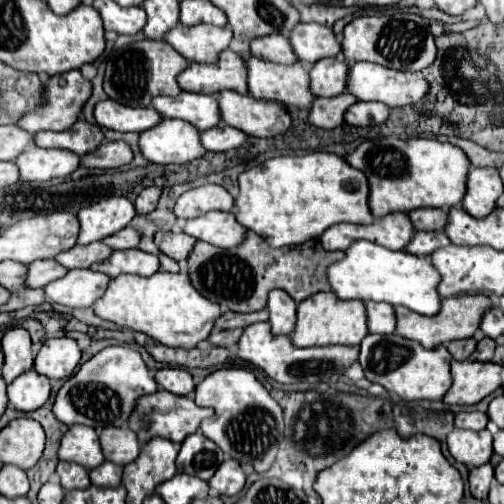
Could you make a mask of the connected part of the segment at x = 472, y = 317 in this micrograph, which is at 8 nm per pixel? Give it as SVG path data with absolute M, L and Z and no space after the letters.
M482 296L444 298L442 300L442 310L434 318L426 318L426 316L420 316L420 314L404 308L404 306L396 306L396 318L398 318L396 334L400 334L402 338L408 338L408 340L416 340L424 348L434 348L434 346L440 346L440 344L448 344L452 340L472 338L480 328L482 316L490 308L494 308L494 300L492 298L482 298Z

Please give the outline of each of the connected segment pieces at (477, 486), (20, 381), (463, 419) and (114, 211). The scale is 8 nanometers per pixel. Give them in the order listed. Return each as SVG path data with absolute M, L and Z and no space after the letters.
M484 464L484 466L478 466L478 468L470 470L470 492L472 492L474 498L486 500L492 482L494 482L492 464Z
M36 370L20 374L12 384L8 384L8 400L16 410L30 412L38 410L50 398L50 380L40 376Z
M458 412L456 414L456 428L464 430L484 430L488 424L488 416L484 412Z
M108 196L102 198L78 212L80 220L80 236L78 244L86 246L106 236L112 236L126 228L136 216L134 204L124 196Z

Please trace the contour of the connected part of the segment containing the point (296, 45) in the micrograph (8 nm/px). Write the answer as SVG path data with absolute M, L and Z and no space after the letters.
M318 22L298 24L290 32L290 42L298 60L312 62L312 64L326 56L336 56L342 50L332 28Z

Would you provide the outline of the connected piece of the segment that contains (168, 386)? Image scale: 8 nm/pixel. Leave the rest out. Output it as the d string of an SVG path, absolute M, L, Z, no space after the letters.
M162 368L156 372L156 384L172 394L190 396L194 392L192 376L182 368Z

